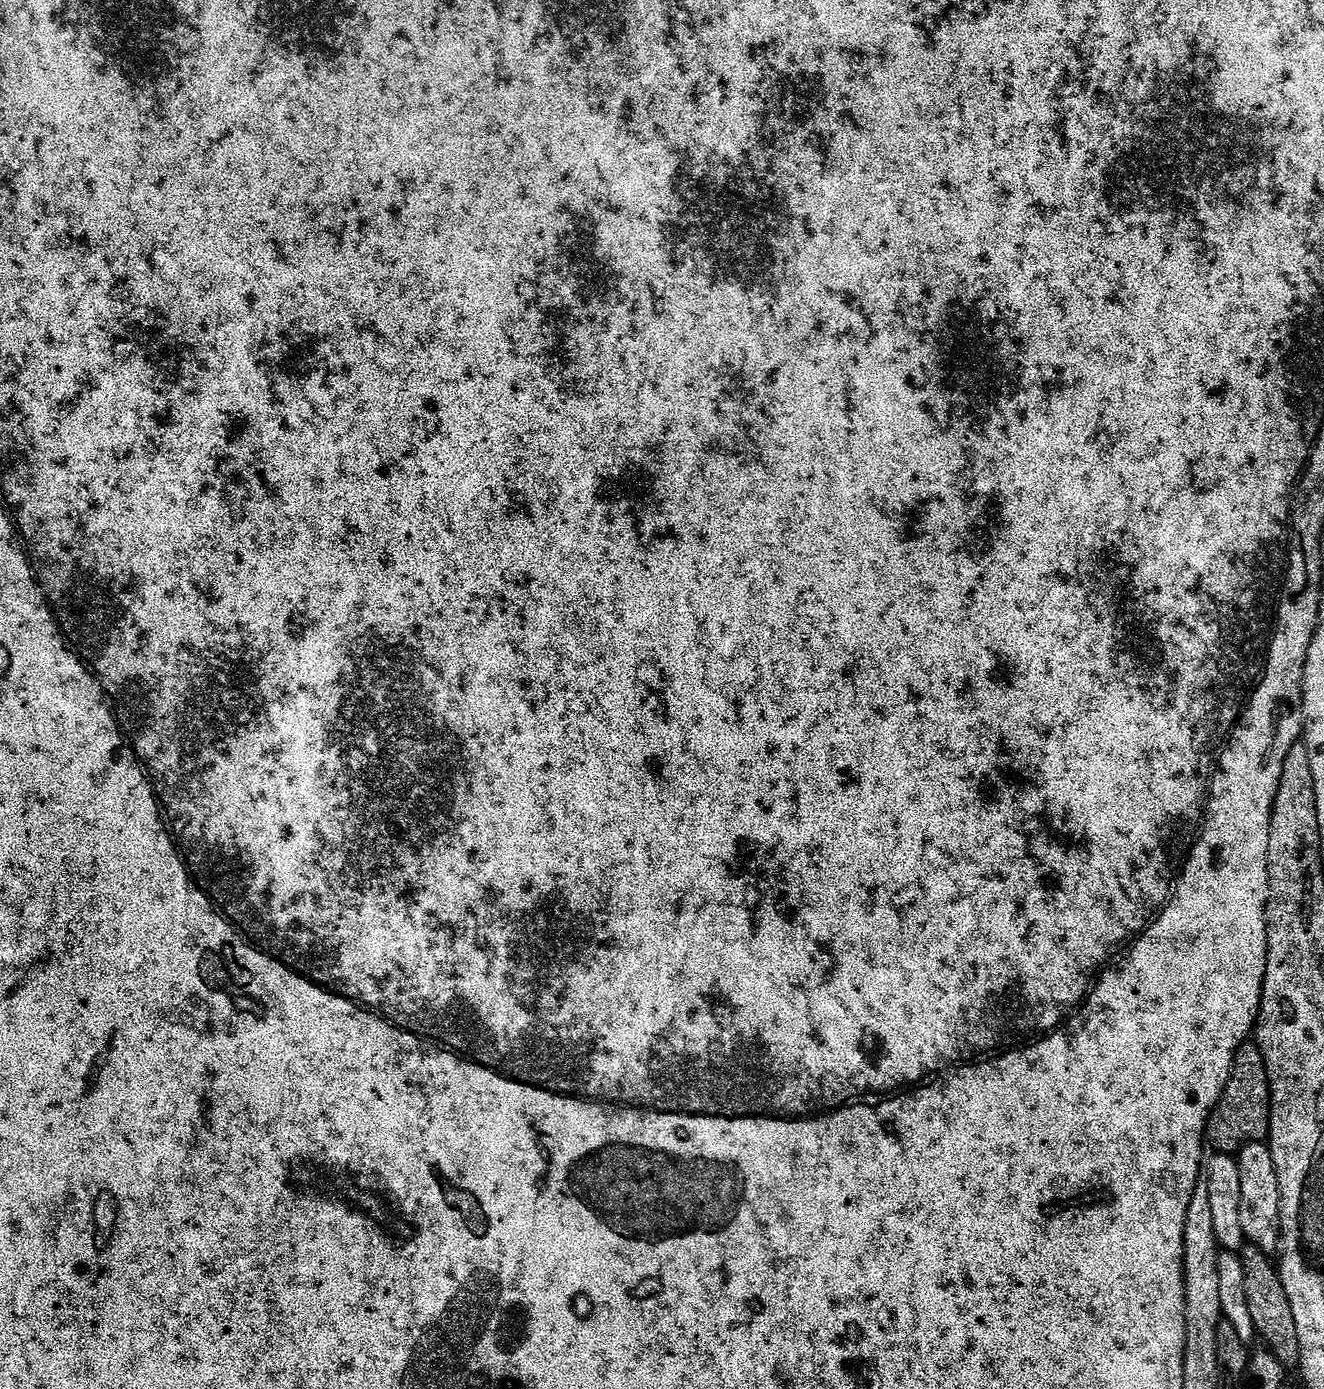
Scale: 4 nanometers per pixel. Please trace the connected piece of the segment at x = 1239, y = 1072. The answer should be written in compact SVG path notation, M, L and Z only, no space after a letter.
M1245 1042L1236 1052L1232 1073L1228 1079L1226 1090L1222 1098L1216 1103L1215 1110L1212 1111L1212 1117L1208 1120L1206 1129L1206 1140L1209 1145L1212 1144L1217 1153L1239 1153L1242 1148L1242 1142L1250 1144L1250 1138L1257 1142L1264 1142L1268 1139L1268 1119L1272 1113L1272 1091L1268 1085L1268 1071L1264 1065L1264 1059L1260 1057L1260 1047L1255 1042Z

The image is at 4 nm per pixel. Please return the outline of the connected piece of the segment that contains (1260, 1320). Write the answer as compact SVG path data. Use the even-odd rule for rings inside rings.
M1248 1246L1245 1247L1245 1252L1242 1252L1242 1259L1244 1261L1244 1273L1246 1274L1246 1298L1248 1299L1248 1305L1250 1306L1250 1318L1254 1318L1254 1326L1256 1327L1256 1335L1262 1341L1264 1339L1265 1344L1263 1344L1267 1351L1273 1352L1276 1356L1276 1359L1280 1361L1281 1364L1285 1366L1296 1366L1300 1363L1300 1343L1298 1342L1298 1326L1294 1326L1294 1310L1290 1310L1290 1298L1286 1298L1286 1290L1282 1286L1280 1281L1280 1273L1278 1271L1277 1265L1272 1264L1270 1261L1269 1253L1264 1252L1258 1247Z

